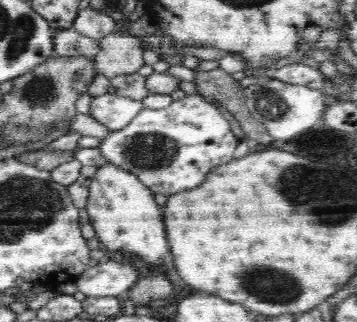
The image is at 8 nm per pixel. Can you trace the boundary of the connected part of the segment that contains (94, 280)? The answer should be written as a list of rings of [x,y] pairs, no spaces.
[[[104,259],[77,279],[77,290],[87,297],[120,296],[136,284],[140,272],[134,264]]]

